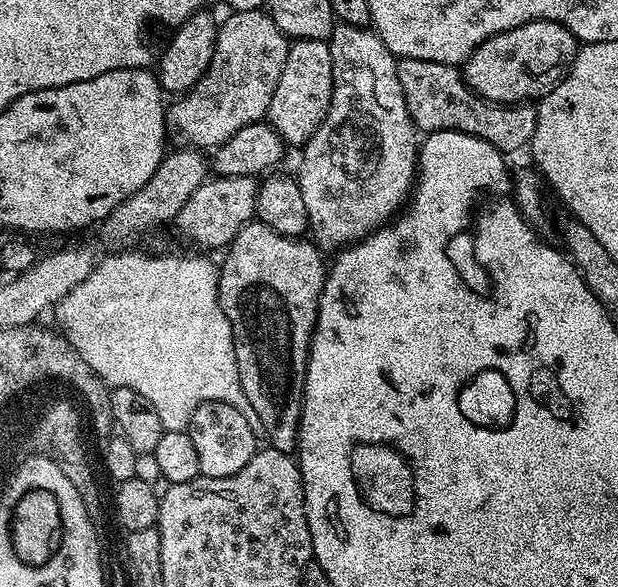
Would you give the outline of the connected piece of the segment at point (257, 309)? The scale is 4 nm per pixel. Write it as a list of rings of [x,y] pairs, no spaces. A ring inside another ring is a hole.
[[[254,221],[251,223],[246,223],[244,227],[241,227],[237,230],[237,236],[234,237],[233,242],[229,244],[227,250],[224,252],[225,260],[220,260],[219,263],[219,274],[217,277],[217,300],[219,301],[219,305],[223,309],[223,313],[227,317],[227,321],[231,325],[231,333],[233,334],[233,344],[235,345],[235,361],[239,365],[239,381],[243,385],[243,393],[247,393],[247,401],[251,405],[251,409],[255,409],[255,420],[259,424],[261,423],[260,430],[263,432],[265,430],[265,435],[267,438],[268,446],[274,447],[275,449],[279,449],[280,451],[288,451],[290,453],[296,452],[297,449],[297,430],[299,429],[299,425],[301,424],[301,393],[305,388],[305,366],[307,365],[307,361],[309,360],[309,342],[313,339],[313,327],[317,324],[317,306],[319,305],[319,301],[321,300],[321,290],[323,289],[323,285],[325,284],[325,276],[327,274],[327,263],[326,260],[321,260],[323,258],[322,252],[319,250],[316,243],[310,241],[305,237],[298,237],[295,239],[289,239],[285,235],[280,235],[279,233],[275,233],[275,229],[271,229],[267,225],[263,225],[259,221]]]

